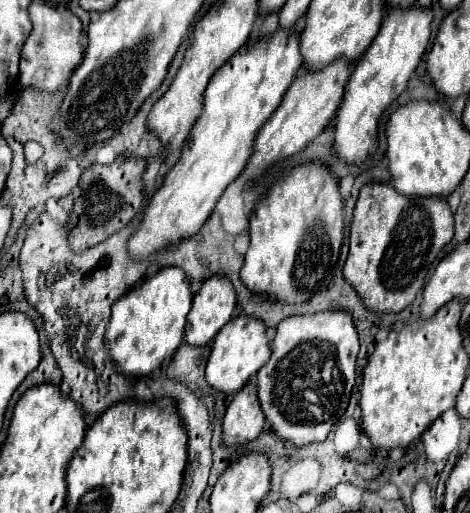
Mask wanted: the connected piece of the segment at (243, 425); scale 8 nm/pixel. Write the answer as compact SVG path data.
M252 378L230 400L222 418L222 446L236 448L256 440L264 430L264 412L256 396L256 378Z

